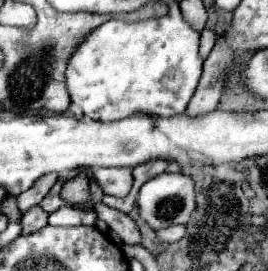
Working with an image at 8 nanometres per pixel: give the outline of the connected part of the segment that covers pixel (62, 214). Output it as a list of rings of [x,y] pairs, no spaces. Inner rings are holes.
[[[61,206],[53,214],[49,214],[49,224],[53,226],[81,226],[81,224],[95,224],[97,214],[93,210],[79,210],[73,206]]]

